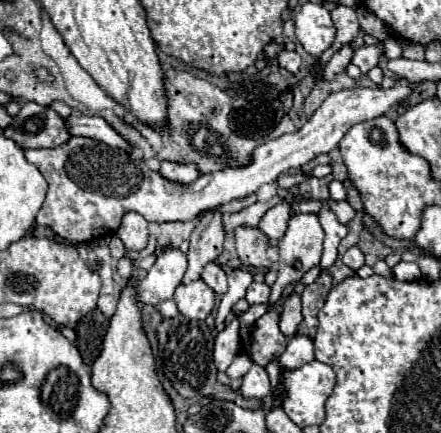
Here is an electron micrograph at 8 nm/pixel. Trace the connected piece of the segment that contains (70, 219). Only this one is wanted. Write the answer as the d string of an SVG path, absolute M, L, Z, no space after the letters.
M397 79L393 89L347 89L333 93L299 131L259 145L251 153L251 161L247 165L205 173L187 185L169 183L161 173L151 171L143 159L133 159L127 151L113 149L87 137L71 137L67 143L53 149L25 149L25 159L31 161L49 183L47 199L37 215L37 225L53 229L67 243L85 243L113 233L119 227L121 217L129 211L137 211L147 221L155 223L195 219L205 209L253 195L261 185L275 183L281 173L299 169L317 155L333 151L351 125L385 115L395 103L409 95L411 89L405 79Z

